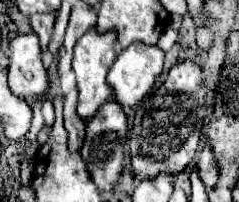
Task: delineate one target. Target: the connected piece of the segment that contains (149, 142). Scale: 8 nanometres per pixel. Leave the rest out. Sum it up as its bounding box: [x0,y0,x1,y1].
[129,60,207,180]

